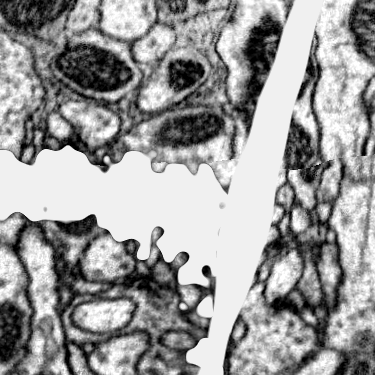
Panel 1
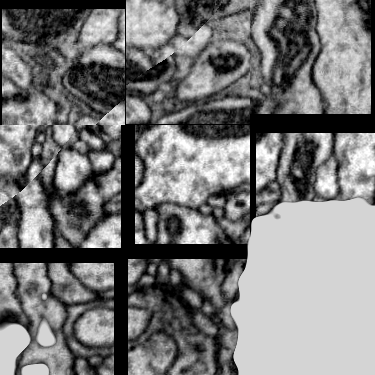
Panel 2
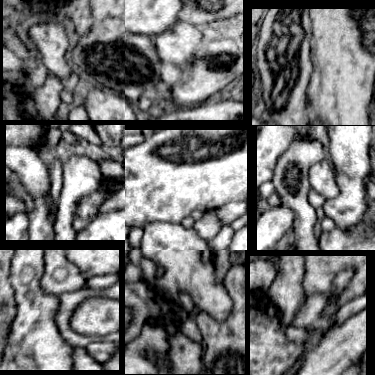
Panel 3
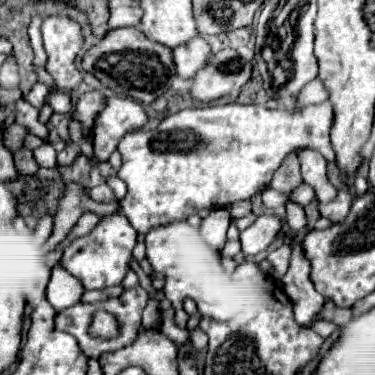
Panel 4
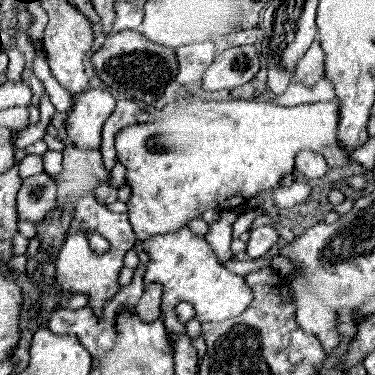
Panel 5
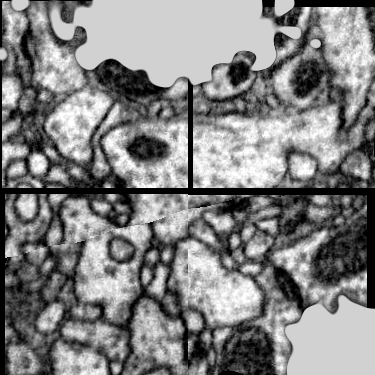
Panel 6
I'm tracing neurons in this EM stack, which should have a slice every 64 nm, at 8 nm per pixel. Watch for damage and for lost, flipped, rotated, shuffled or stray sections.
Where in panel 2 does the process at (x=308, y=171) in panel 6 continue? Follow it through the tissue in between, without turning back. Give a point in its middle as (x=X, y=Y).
(x=326, y=176)

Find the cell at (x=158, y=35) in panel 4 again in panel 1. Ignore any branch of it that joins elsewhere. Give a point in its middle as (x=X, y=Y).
(x=129, y=10)

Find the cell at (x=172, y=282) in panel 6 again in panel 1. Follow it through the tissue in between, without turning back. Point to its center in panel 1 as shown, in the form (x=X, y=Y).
(x=105, y=260)

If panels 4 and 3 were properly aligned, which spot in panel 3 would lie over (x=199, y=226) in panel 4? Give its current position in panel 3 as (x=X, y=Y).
(x=195, y=227)

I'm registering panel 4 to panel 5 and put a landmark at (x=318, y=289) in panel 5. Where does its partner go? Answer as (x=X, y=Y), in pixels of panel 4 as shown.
(x=316, y=290)

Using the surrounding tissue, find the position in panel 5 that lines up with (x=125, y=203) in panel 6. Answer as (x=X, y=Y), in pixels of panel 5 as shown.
(x=132, y=193)

